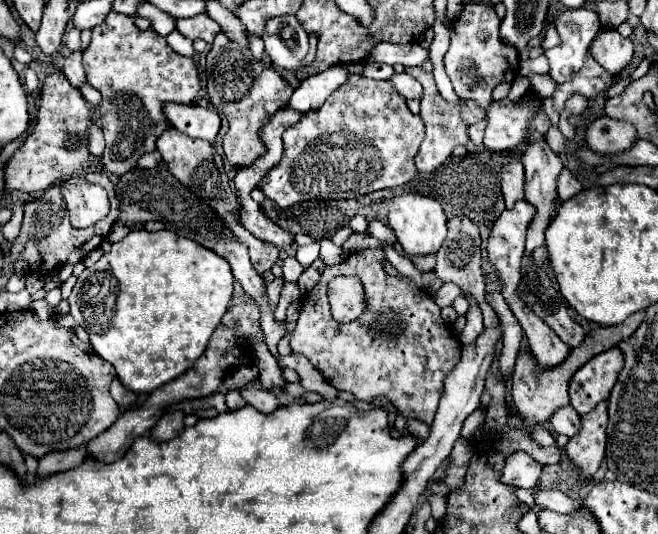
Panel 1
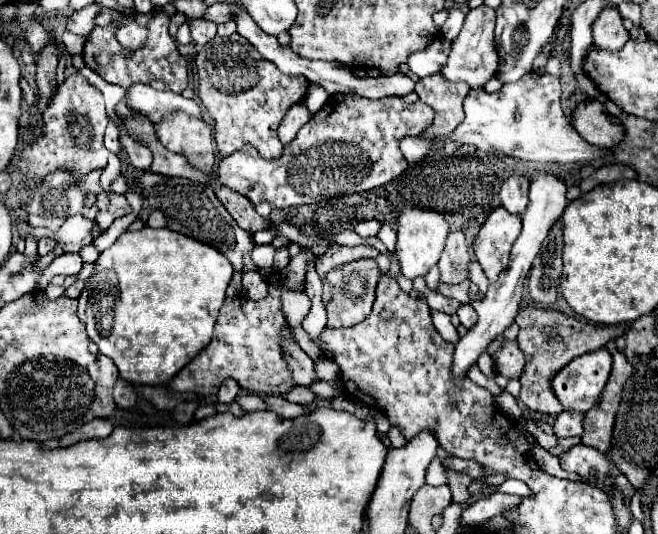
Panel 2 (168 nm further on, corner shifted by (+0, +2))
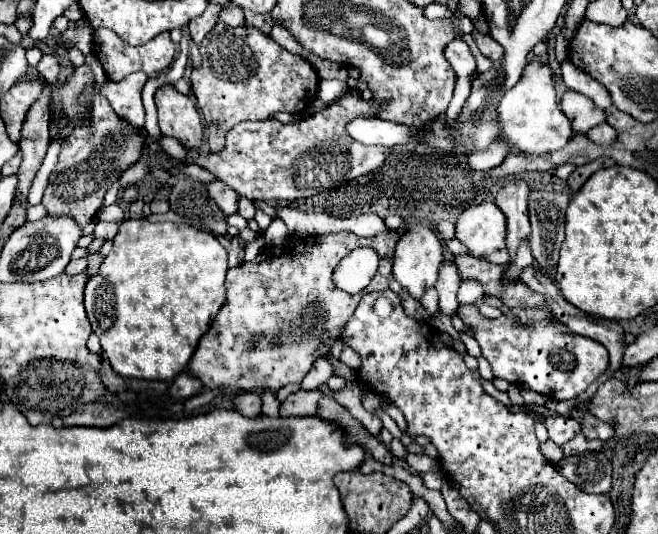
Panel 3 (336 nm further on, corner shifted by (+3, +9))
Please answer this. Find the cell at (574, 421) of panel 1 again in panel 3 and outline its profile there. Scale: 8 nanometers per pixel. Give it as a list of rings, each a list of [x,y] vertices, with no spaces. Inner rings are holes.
[[[548,415],[546,417],[546,429],[548,429],[548,437],[556,445],[564,445],[566,441],[570,441],[572,437],[576,437],[580,433],[580,423],[572,417]]]

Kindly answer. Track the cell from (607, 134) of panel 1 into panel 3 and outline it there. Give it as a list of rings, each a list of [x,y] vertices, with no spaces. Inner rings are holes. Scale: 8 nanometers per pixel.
[[[566,91],[562,95],[562,111],[570,119],[570,125],[574,133],[588,133],[592,127],[606,121],[606,115],[602,109],[594,107],[592,99],[586,95],[580,95],[576,91]]]

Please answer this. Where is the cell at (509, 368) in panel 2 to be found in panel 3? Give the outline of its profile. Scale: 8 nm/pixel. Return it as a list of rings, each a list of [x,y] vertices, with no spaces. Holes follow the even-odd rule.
[[[470,303],[460,305],[456,315],[474,331],[474,339],[492,365],[494,377],[528,387],[544,397],[576,399],[608,367],[608,351],[594,339],[560,331],[548,305],[508,309],[508,313],[502,313],[498,319],[488,319],[482,317],[476,303]],[[514,319],[520,321],[520,327],[514,325]]]

